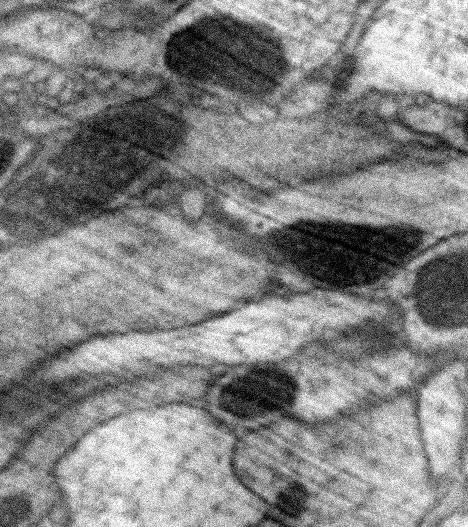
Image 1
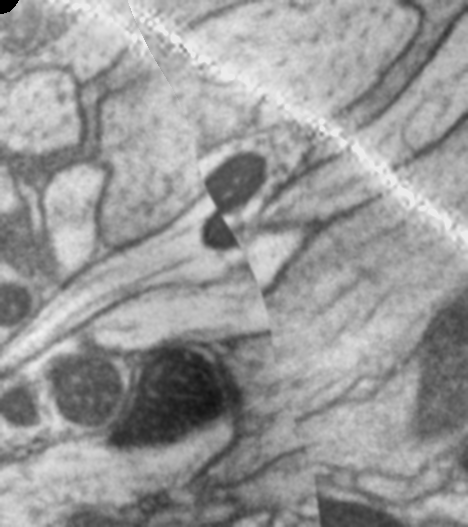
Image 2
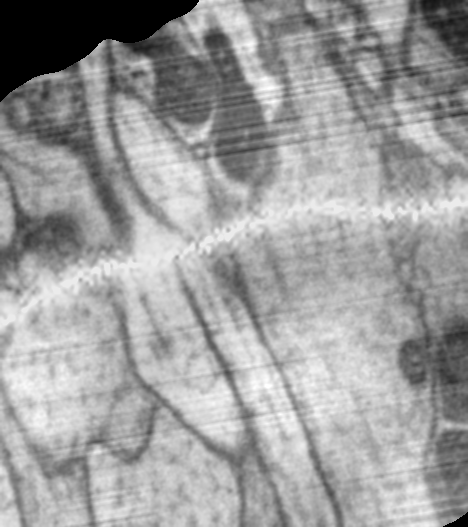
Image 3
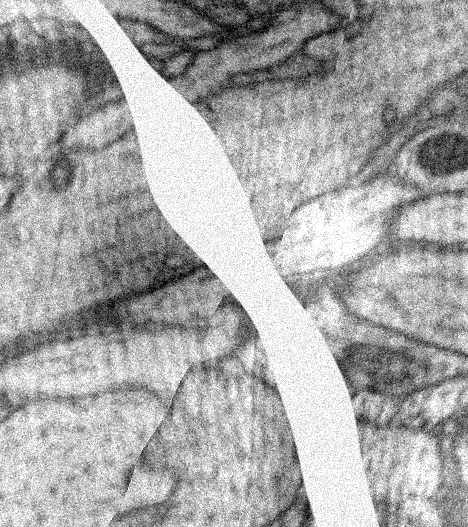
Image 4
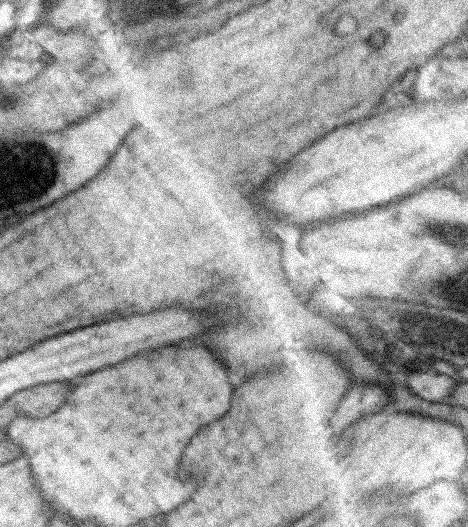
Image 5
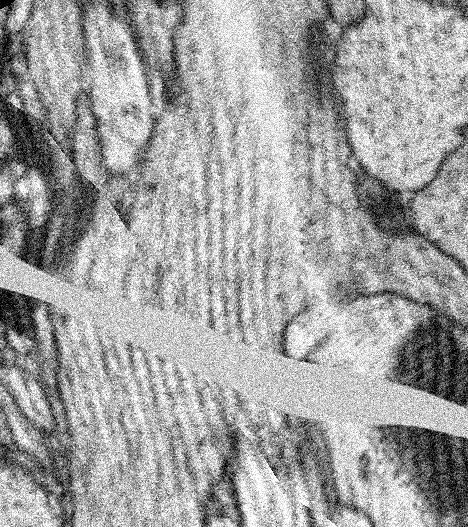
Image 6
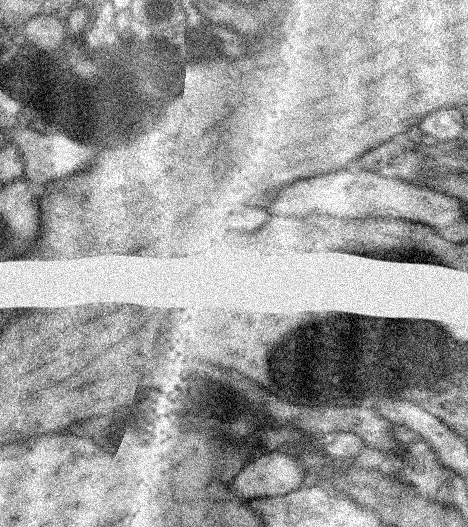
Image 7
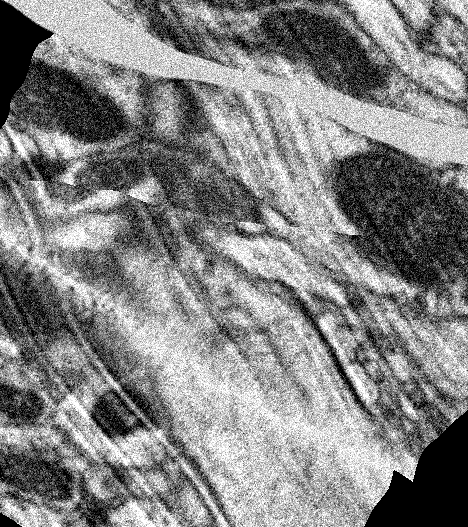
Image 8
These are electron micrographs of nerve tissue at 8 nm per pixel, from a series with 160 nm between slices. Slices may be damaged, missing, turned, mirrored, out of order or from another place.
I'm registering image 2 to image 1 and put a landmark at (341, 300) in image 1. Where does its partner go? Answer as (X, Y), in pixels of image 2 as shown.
(185, 328)

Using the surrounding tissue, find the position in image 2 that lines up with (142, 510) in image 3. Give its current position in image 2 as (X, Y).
(300, 26)

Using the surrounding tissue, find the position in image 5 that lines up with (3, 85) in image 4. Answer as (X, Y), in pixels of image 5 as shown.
(48, 24)

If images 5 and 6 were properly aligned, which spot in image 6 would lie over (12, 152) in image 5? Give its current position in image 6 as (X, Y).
(82, 45)

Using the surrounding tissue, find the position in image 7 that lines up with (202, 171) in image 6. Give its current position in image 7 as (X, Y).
(85, 216)

